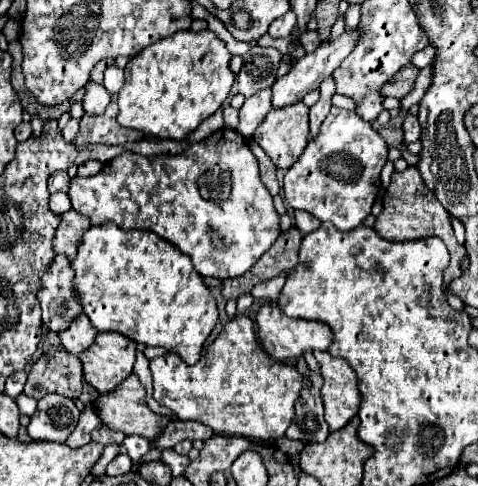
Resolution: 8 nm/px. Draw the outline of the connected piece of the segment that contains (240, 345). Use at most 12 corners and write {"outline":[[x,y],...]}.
{"outline":[[238,315],[154,399],[222,435],[284,437],[310,383]]}

